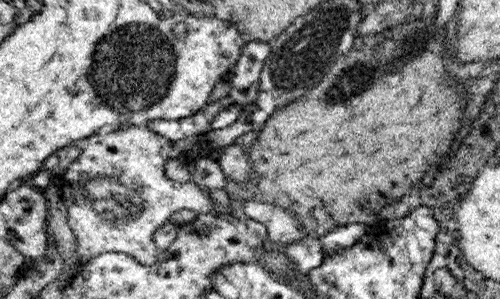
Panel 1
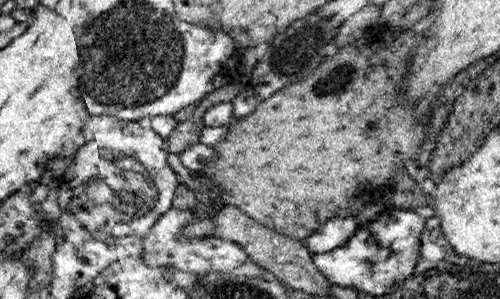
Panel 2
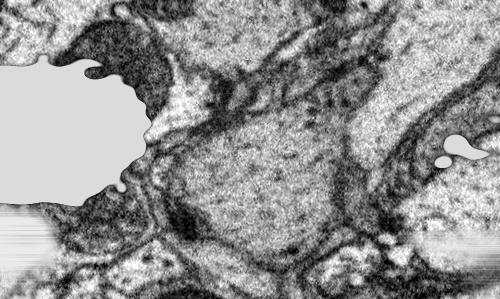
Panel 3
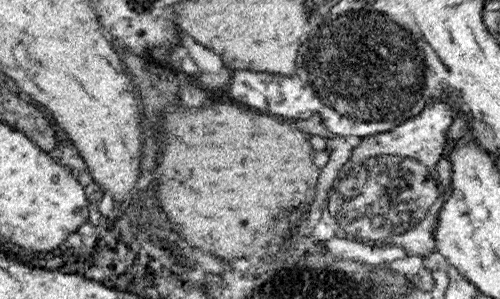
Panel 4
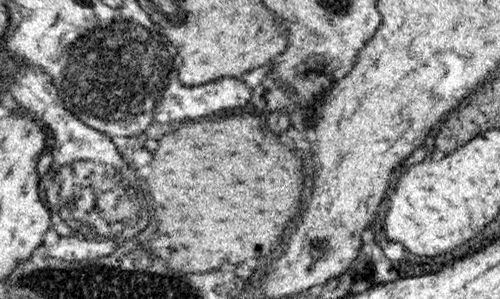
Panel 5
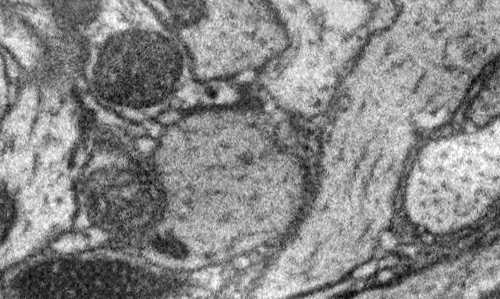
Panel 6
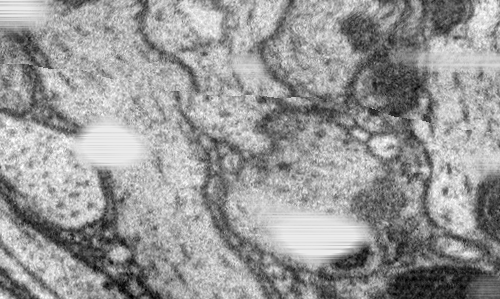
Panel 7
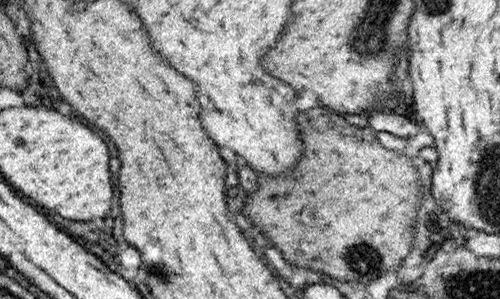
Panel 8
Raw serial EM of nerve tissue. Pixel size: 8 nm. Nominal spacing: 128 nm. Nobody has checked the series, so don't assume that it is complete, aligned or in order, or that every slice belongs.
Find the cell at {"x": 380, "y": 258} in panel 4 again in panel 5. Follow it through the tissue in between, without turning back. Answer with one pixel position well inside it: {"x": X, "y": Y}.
{"x": 75, "y": 250}

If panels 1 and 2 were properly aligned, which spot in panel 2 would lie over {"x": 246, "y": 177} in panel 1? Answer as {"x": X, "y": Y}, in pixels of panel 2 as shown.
{"x": 243, "y": 165}

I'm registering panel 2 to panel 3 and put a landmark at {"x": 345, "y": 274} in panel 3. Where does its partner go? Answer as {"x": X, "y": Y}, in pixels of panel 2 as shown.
{"x": 365, "y": 250}

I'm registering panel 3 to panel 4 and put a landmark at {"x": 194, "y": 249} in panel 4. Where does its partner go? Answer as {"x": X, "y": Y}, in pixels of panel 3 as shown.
{"x": 282, "y": 262}

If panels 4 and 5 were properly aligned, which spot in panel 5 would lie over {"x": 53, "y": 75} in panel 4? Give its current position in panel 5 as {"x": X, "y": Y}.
{"x": 427, "y": 89}

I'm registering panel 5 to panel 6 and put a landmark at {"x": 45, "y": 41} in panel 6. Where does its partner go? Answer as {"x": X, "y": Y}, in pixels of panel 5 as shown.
{"x": 28, "y": 41}

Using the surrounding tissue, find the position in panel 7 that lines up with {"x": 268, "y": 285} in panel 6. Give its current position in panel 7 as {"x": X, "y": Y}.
{"x": 237, "y": 291}

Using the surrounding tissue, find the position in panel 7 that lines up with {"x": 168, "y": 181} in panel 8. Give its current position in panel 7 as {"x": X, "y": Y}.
{"x": 159, "y": 183}

